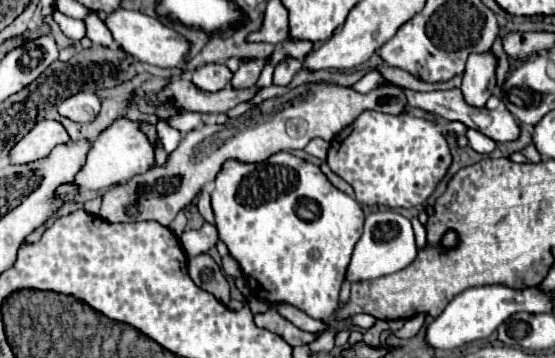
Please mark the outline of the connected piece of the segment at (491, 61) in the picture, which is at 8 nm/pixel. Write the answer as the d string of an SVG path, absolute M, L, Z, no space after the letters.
M492 50L486 54L470 54L462 74L462 92L470 106L484 108L486 100L492 96L496 86L496 66L498 58Z

